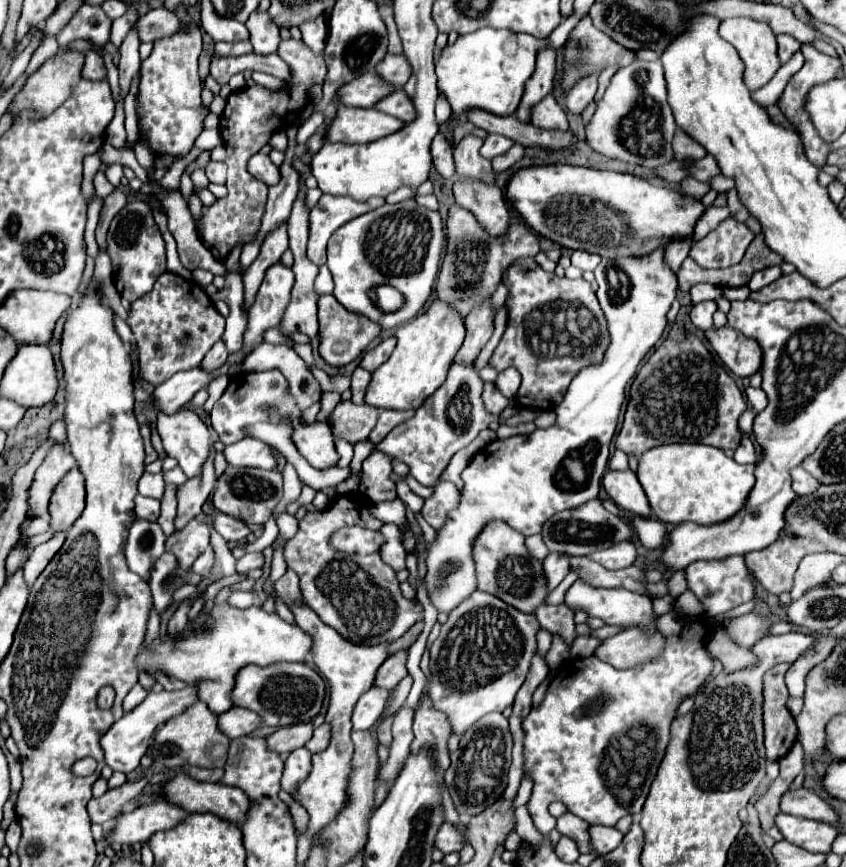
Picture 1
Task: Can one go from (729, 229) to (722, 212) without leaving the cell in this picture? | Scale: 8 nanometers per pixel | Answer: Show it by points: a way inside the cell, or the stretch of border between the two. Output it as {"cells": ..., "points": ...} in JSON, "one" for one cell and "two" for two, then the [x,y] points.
{"cells":"two","points":[[691,248],[694,243],[704,239],[724,219],[731,216]]}

